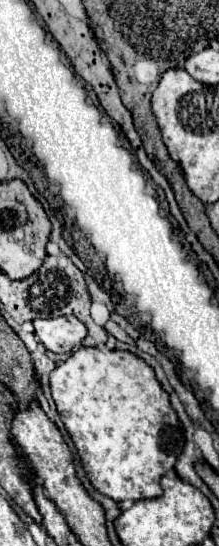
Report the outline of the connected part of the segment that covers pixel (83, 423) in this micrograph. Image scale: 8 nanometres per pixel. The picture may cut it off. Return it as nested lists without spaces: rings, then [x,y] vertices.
[[[81,347],[65,363],[51,371],[51,395],[57,403],[61,421],[71,435],[95,489],[113,501],[139,501],[159,497],[161,477],[171,471],[185,447],[185,429],[171,407],[169,393],[161,387],[151,365],[129,351],[101,351]]]

